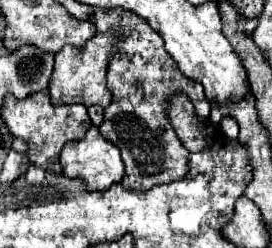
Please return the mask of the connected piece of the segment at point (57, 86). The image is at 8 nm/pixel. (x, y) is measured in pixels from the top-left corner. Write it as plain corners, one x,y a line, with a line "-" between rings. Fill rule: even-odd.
104,32
104,34
96,34
92,40
88,40
82,50
72,48
72,46
64,46
60,52
56,52
54,72
52,72
52,80
50,80
50,88
48,88
54,106
64,106
64,104
92,106
92,104
98,104
98,106
106,108
110,104
112,94
106,84
106,74
108,74
108,62
114,56
118,38
120,38
118,32

